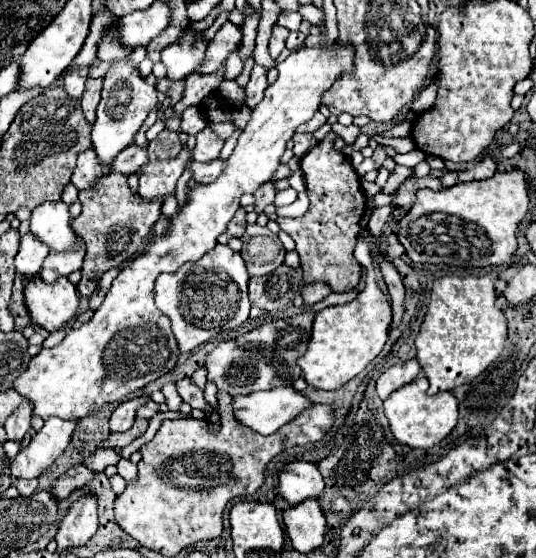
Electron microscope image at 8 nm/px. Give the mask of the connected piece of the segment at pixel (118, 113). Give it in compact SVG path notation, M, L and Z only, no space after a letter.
M111 25L105 39L99 43L99 51L97 51L97 57L101 61L111 61L111 69L103 77L105 83L103 83L103 91L101 91L101 103L97 107L97 121L91 131L93 149L103 165L111 165L111 161L119 155L119 151L133 145L137 131L141 129L143 121L147 119L147 115L151 113L151 109L157 103L155 87L147 85L145 79L141 79L137 67L125 63L125 57L129 53L131 51L121 51L121 47L117 47L117 43L113 43L113 25Z

